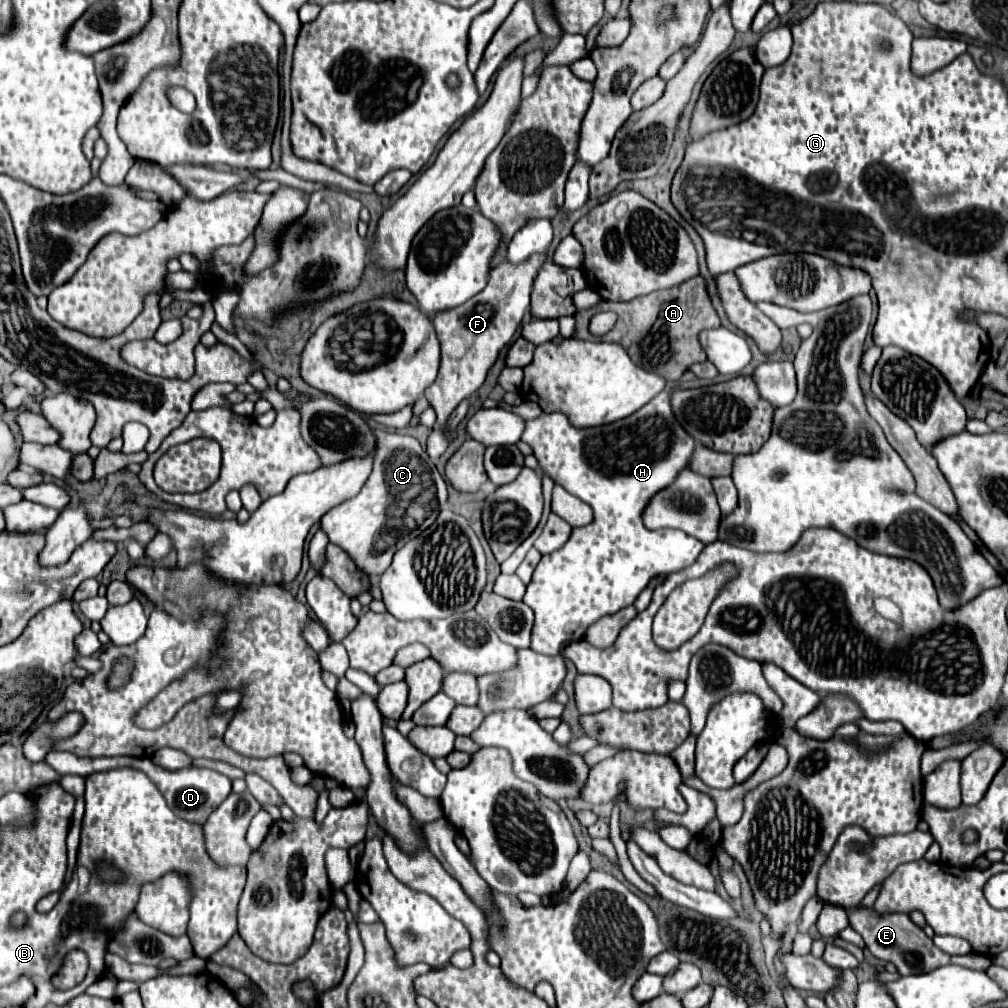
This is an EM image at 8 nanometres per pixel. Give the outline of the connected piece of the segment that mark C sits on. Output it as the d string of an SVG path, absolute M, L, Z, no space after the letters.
M372 425L372 429L376 431L378 445L368 481L356 497L330 509L320 519L320 527L328 533L330 543L342 547L362 571L380 577L394 553L428 529L436 521L440 509L434 485L436 473L432 473L430 457L420 443L410 435L390 433L382 425Z

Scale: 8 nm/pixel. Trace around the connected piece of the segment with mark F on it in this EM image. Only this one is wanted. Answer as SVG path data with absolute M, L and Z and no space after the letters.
M538 255L522 265L510 265L508 261L504 261L494 269L494 273L490 273L488 285L478 295L474 295L464 305L438 313L434 317L434 329L438 333L442 349L442 363L436 381L426 389L426 399L436 411L434 429L442 429L448 443L456 441L458 437L456 429L448 429L450 413L462 399L470 397L474 391L480 389L488 371L496 363L500 349L510 343L512 335L520 327L524 311L530 305L532 281L542 261L544 259Z

